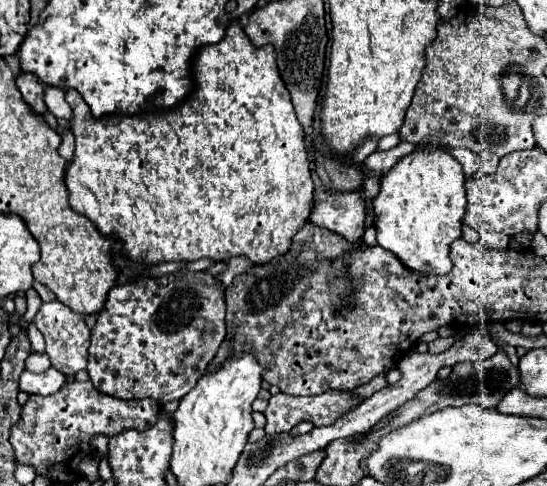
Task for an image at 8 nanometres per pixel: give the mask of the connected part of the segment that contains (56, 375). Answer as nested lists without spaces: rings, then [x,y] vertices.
[[[48,368],[42,374],[32,374],[26,370],[20,376],[20,390],[28,394],[54,394],[58,392],[58,388],[62,388],[62,384],[66,384],[66,374],[58,372],[56,368]]]

